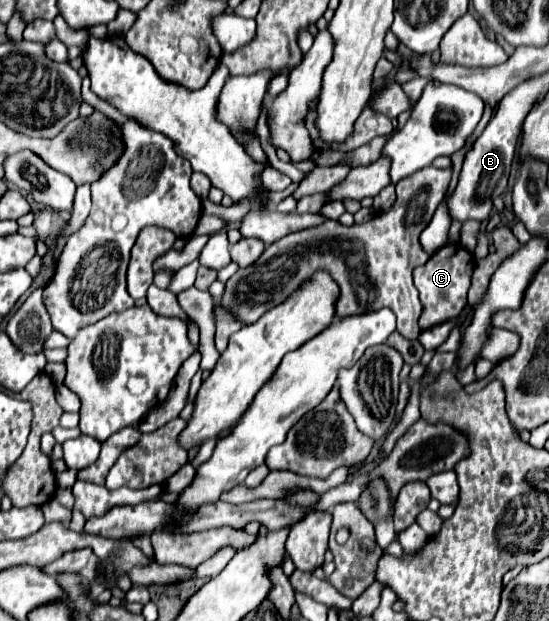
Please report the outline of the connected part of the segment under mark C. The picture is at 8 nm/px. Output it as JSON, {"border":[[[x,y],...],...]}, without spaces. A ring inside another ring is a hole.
{"border":[[[444,245],[424,265],[414,269],[414,285],[420,293],[420,303],[422,303],[422,315],[420,315],[422,331],[460,315],[462,307],[466,305],[466,293],[470,289],[472,269],[474,269],[474,257],[460,245]]]}

